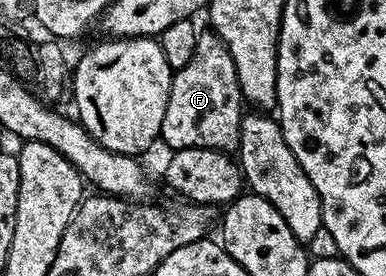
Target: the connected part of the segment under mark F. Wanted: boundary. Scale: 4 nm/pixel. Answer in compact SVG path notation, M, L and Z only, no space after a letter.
M210 30L200 31L197 38L197 50L193 50L193 58L189 58L189 62L183 68L174 69L171 78L171 89L169 90L169 98L165 106L165 118L163 119L163 131L161 133L162 143L168 144L168 149L174 150L177 148L212 148L218 152L225 152L228 154L234 153L239 147L239 127L245 115L245 101L243 99L243 91L239 89L239 79L237 78L237 70L233 66L233 58L229 54L229 50L221 42L221 38L216 36Z

